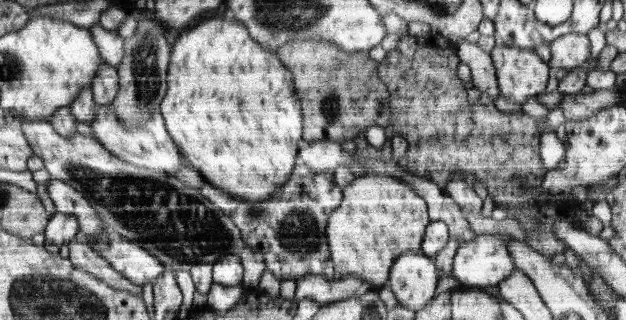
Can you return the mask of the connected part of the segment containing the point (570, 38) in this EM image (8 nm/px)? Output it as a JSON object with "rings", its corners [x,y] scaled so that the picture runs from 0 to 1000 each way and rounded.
{"rings":[[[903,106],[877,138],[879,209],[919,216],[944,175],[944,131],[935,106]]]}

